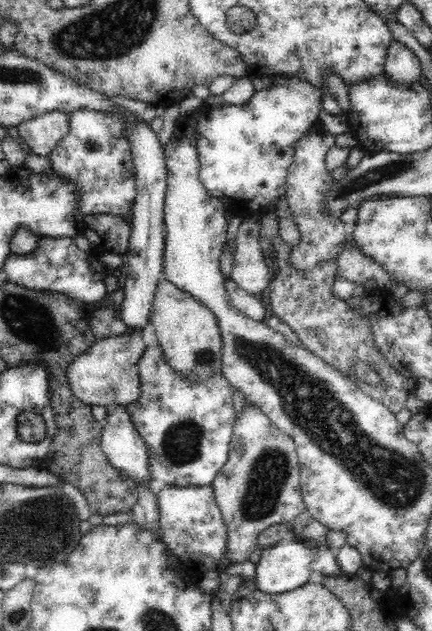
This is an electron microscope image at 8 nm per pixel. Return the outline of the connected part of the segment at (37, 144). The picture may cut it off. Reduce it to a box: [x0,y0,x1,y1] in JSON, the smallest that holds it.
[17,111,70,155]

